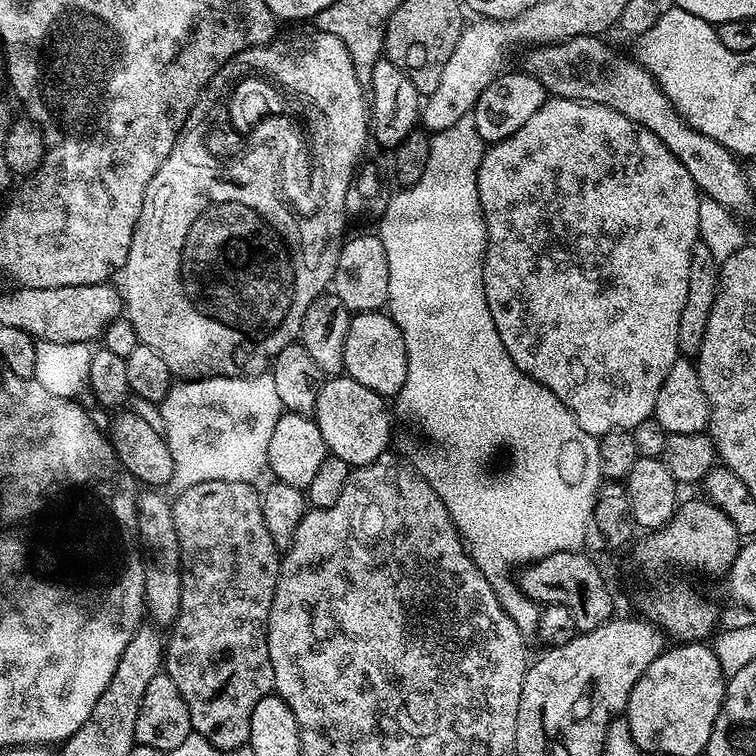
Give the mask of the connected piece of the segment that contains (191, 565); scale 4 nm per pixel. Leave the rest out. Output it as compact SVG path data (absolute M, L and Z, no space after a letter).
M211 480L198 482L198 486L190 486L185 492L179 493L172 500L174 514L174 530L178 530L178 546L180 547L180 577L182 578L182 598L178 618L173 622L170 635L166 640L163 667L166 674L178 686L178 694L186 702L190 710L190 722L195 735L206 738L215 748L243 748L250 738L250 714L254 714L254 706L262 702L262 698L273 695L274 666L270 662L268 649L268 615L270 606L274 602L274 590L280 573L281 553L274 546L274 538L270 538L270 530L266 530L266 518L262 514L261 493L256 492L255 483L226 482L225 480Z

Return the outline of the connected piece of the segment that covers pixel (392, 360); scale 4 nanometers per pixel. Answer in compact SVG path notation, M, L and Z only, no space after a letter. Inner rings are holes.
M387 311L358 312L352 316L346 330L346 350L344 351L344 372L354 382L362 382L366 390L374 390L385 398L400 395L406 382L408 351L402 338L402 330L392 321Z

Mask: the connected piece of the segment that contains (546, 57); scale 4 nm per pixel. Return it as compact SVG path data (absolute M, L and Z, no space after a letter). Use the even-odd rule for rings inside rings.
M575 36L558 44L532 46L524 56L523 71L542 82L545 93L561 100L583 100L586 104L610 106L618 114L626 114L630 122L638 122L650 130L686 166L696 187L709 199L722 202L733 213L740 211L751 202L748 180L740 169L741 161L726 146L706 138L698 130L685 124L678 110L666 98L658 82L635 59L619 56L612 48L603 44L600 36Z

